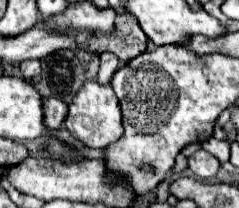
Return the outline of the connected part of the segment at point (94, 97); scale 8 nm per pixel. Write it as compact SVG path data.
M97 78L95 80L85 80L75 98L69 104L69 112L65 118L65 126L71 132L75 140L89 148L105 148L107 144L115 142L123 134L121 126L121 108L119 100L115 96L115 90L111 84L101 84Z

